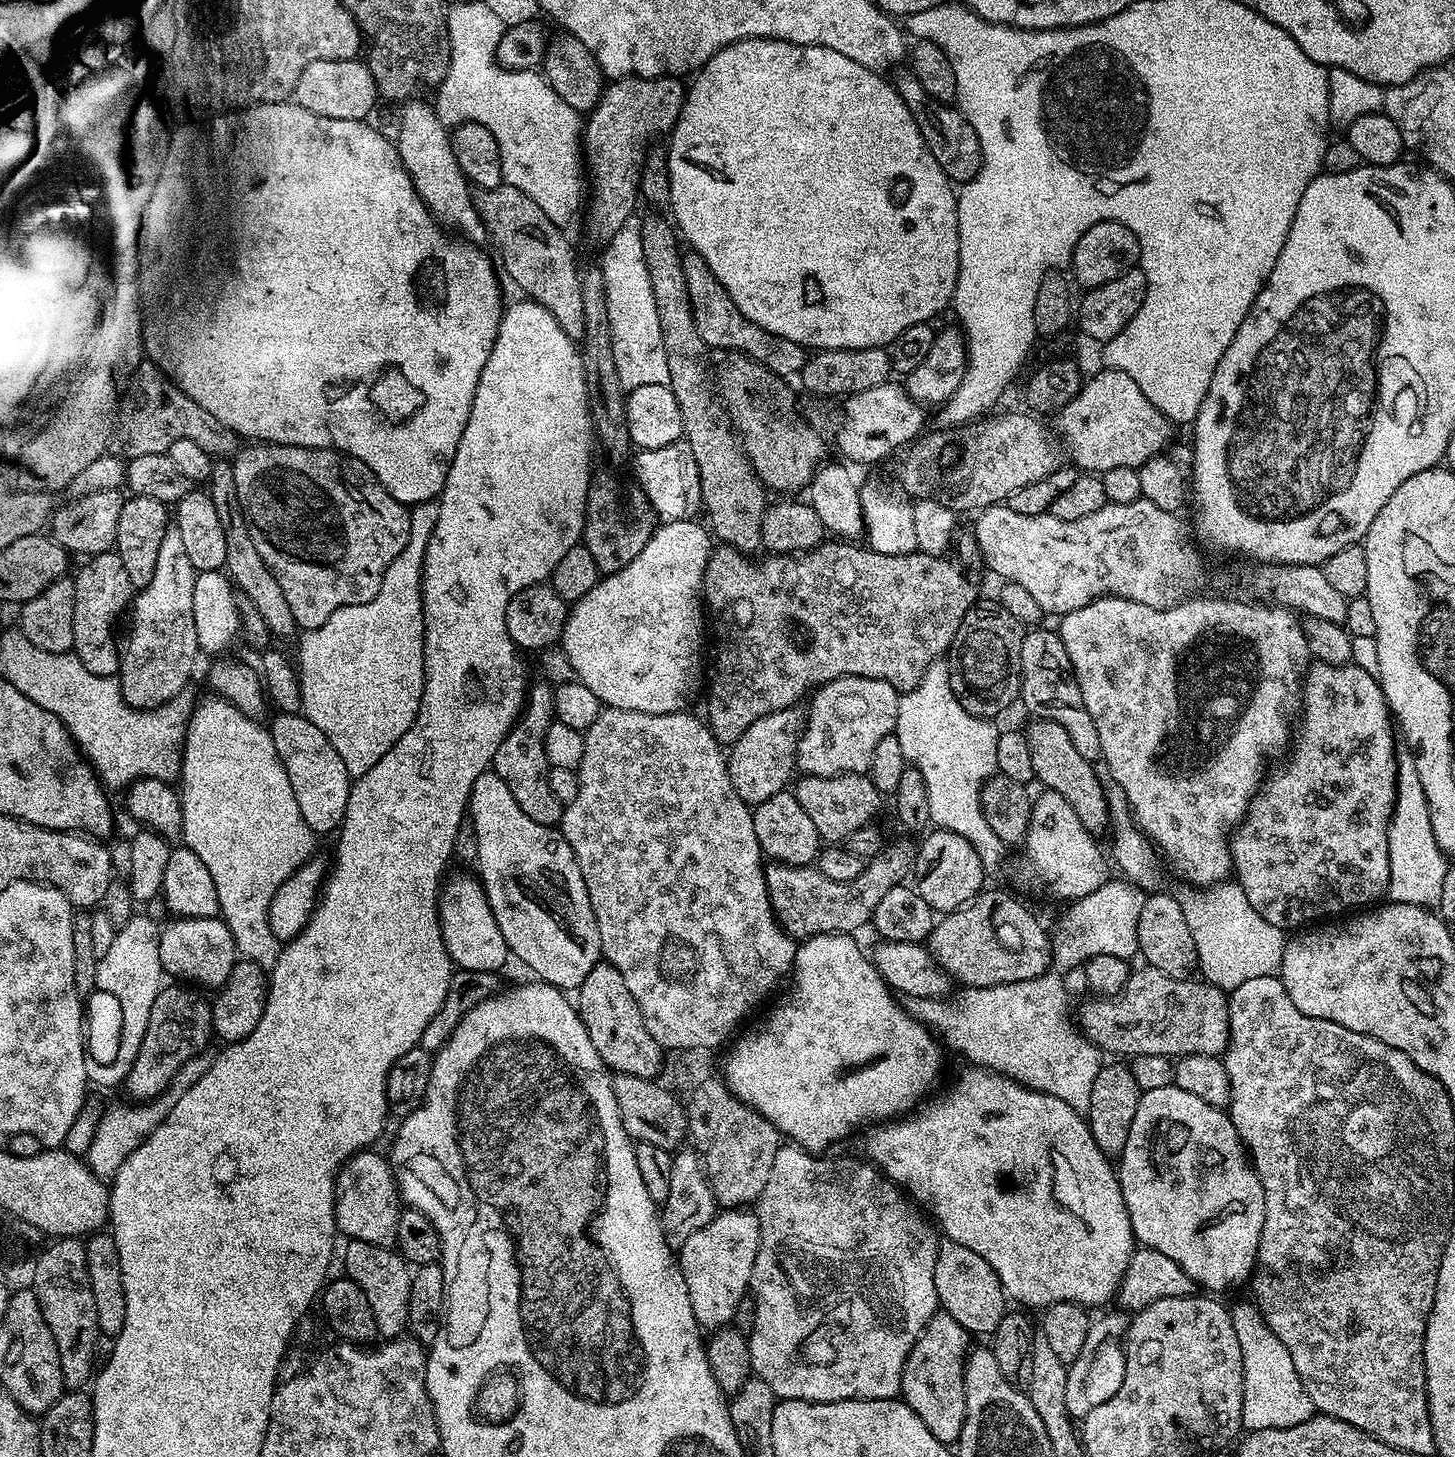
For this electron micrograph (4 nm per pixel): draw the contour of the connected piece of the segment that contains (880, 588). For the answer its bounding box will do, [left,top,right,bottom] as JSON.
[702,538,978,746]

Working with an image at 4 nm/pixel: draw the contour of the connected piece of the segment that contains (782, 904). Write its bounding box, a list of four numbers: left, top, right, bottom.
[764,839,918,938]

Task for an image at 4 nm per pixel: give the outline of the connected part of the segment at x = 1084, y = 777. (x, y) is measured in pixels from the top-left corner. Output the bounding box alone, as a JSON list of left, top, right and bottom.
[1024,718,1108,834]

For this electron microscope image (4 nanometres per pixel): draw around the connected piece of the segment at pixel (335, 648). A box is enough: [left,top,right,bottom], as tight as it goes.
[298,500,440,778]

